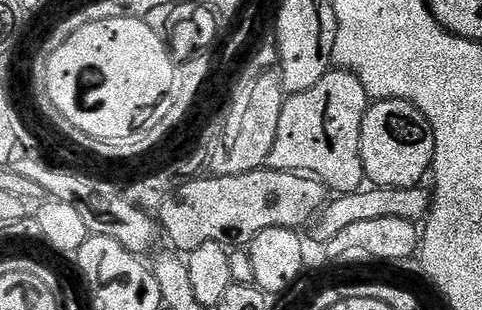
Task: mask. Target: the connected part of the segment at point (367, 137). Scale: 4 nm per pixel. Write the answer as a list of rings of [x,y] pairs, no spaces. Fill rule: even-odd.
[[[381,99],[362,117],[360,152],[365,180],[373,187],[419,187],[434,161],[434,129],[410,101]]]

